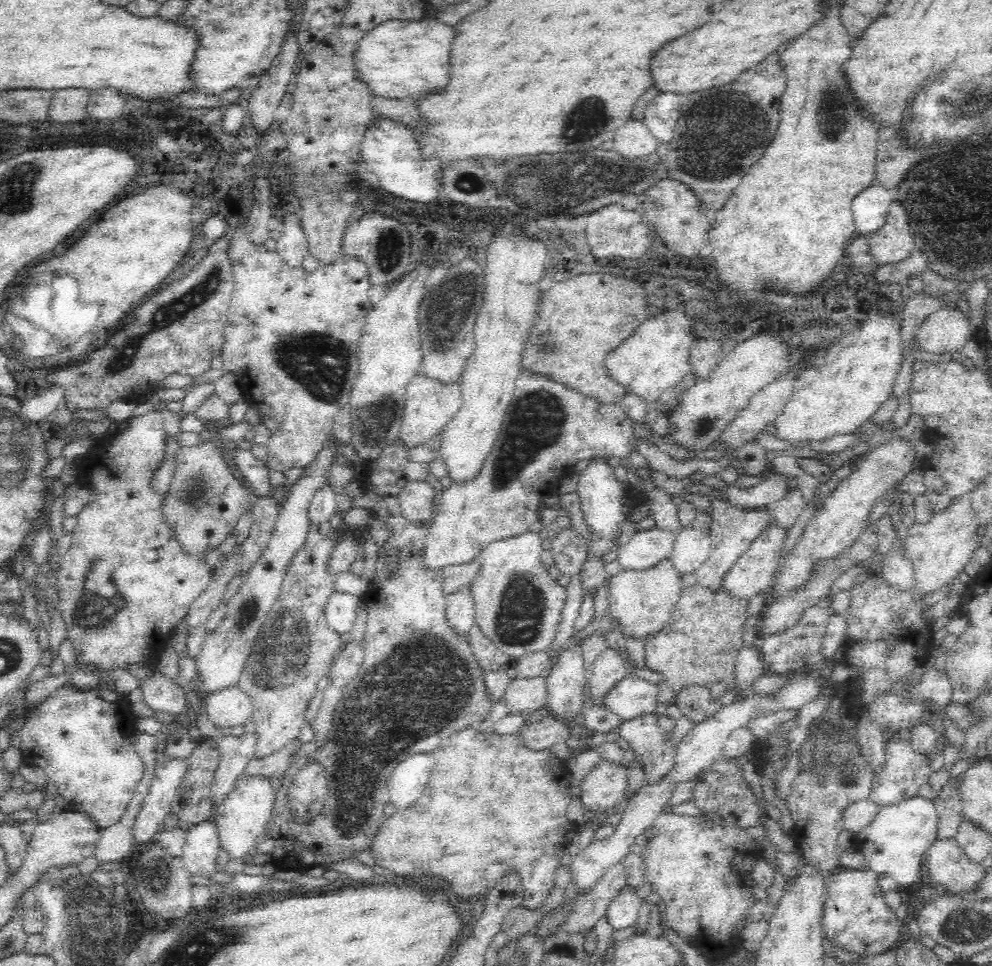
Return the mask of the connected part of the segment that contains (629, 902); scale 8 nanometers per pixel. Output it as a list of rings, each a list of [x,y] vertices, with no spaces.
[[[626,887],[616,897],[612,897],[604,914],[612,930],[625,929],[637,922],[641,901],[633,887]]]

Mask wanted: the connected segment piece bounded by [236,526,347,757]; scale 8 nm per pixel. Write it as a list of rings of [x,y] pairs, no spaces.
[[[312,526],[306,539],[291,553],[283,572],[282,583],[278,588],[278,596],[274,600],[263,622],[259,636],[254,642],[254,649],[243,668],[236,686],[245,692],[252,701],[249,717],[249,730],[255,736],[255,756],[263,757],[274,753],[293,739],[301,736],[305,722],[306,710],[310,699],[318,693],[317,685],[322,678],[329,676],[330,667],[346,646],[347,637],[338,635],[329,627],[325,617],[325,606],[330,595],[335,591],[336,576],[330,571],[330,560],[340,540],[346,535],[340,535],[337,529],[328,536],[326,532],[317,532]]]

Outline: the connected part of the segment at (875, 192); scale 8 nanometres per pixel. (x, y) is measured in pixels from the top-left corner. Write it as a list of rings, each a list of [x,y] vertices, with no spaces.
[[[874,184],[854,198],[852,210],[858,235],[867,236],[884,226],[889,215],[890,203],[894,200],[894,197],[894,193]]]

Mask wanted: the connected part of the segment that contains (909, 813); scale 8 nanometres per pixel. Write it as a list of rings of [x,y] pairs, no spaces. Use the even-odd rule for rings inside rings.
[[[916,797],[879,809],[874,820],[854,834],[854,846],[864,855],[868,869],[878,876],[890,876],[898,886],[907,889],[921,878],[924,854],[935,841],[934,830],[939,807],[933,800]]]

